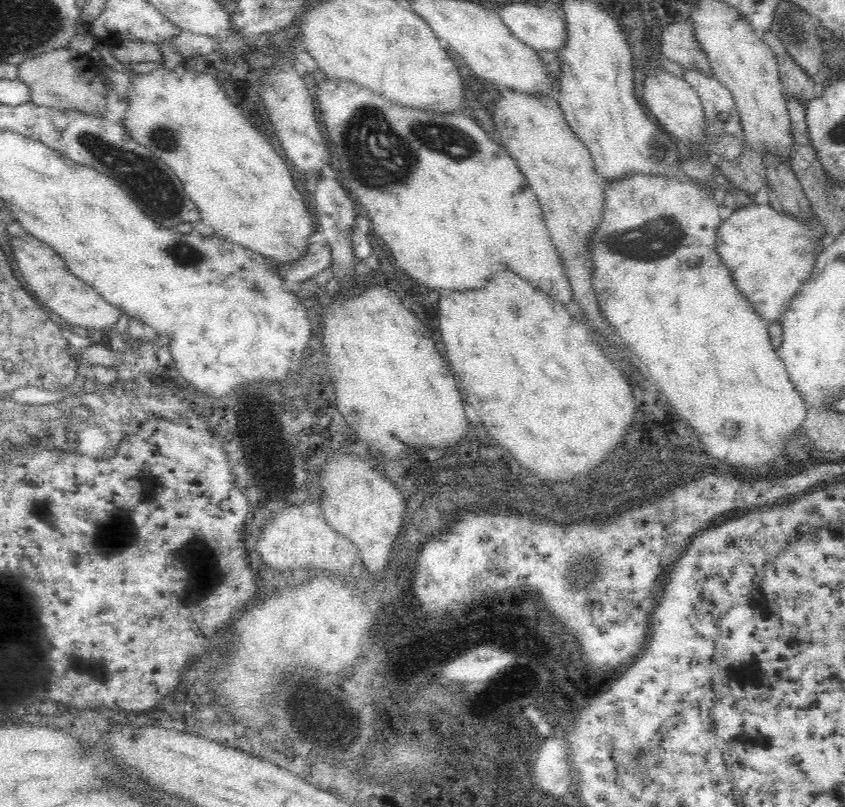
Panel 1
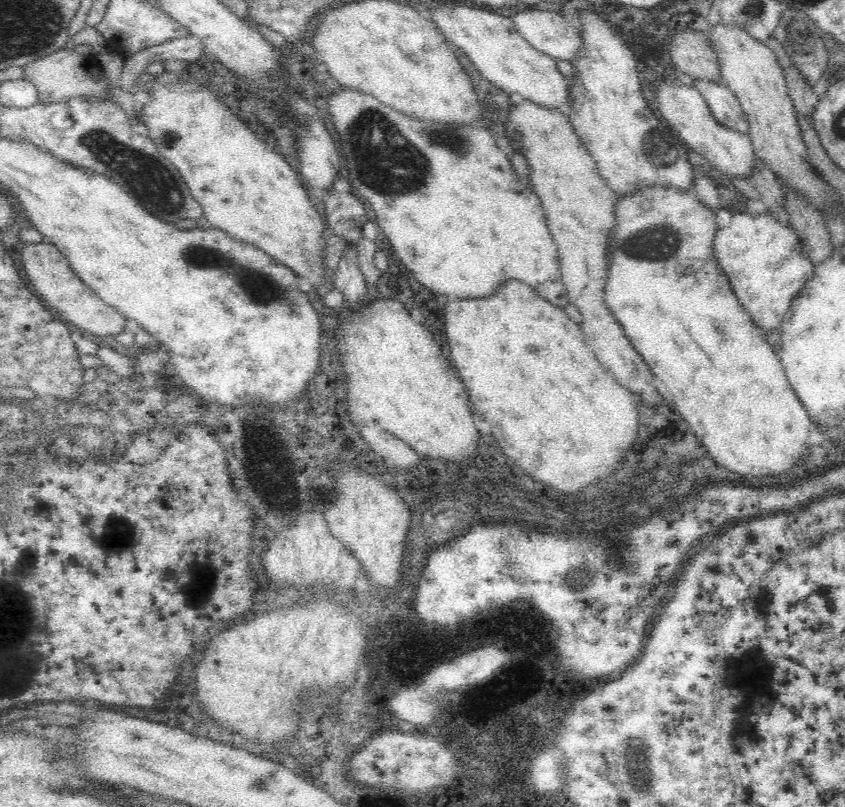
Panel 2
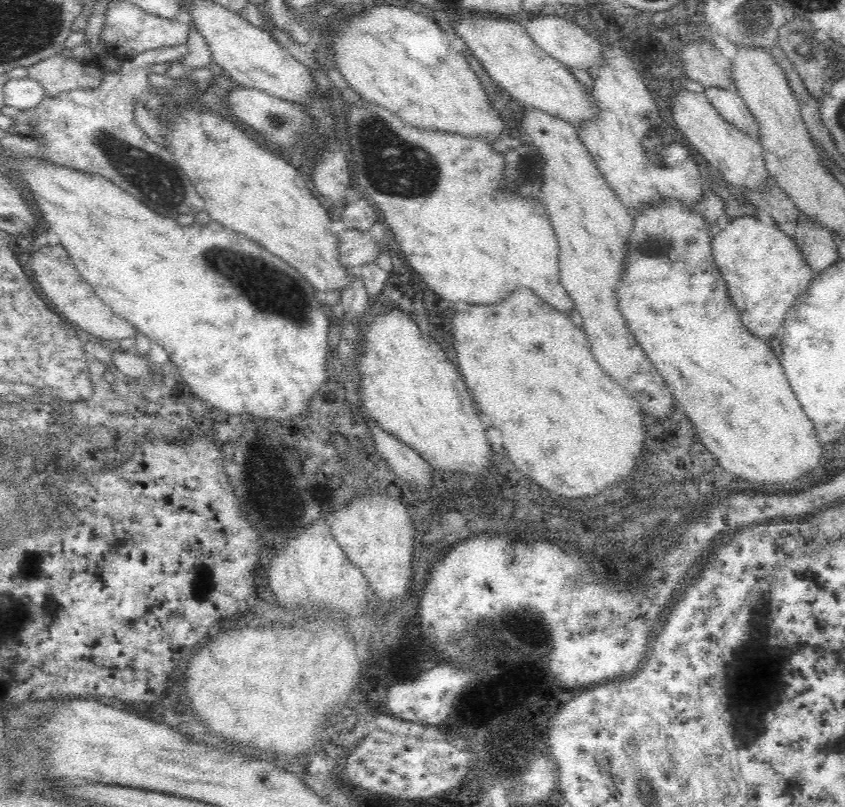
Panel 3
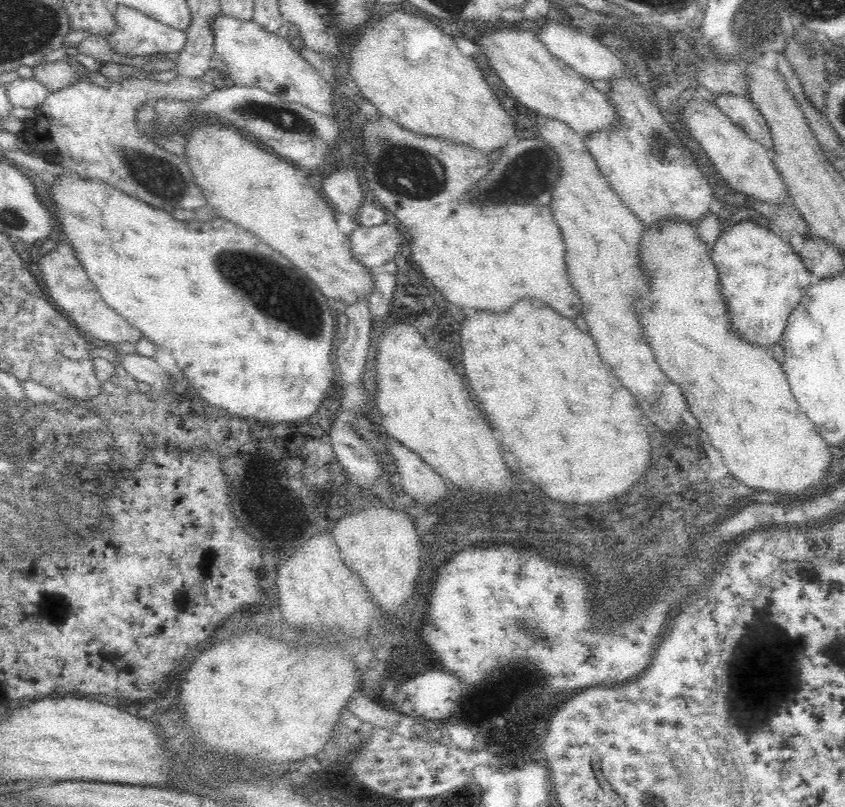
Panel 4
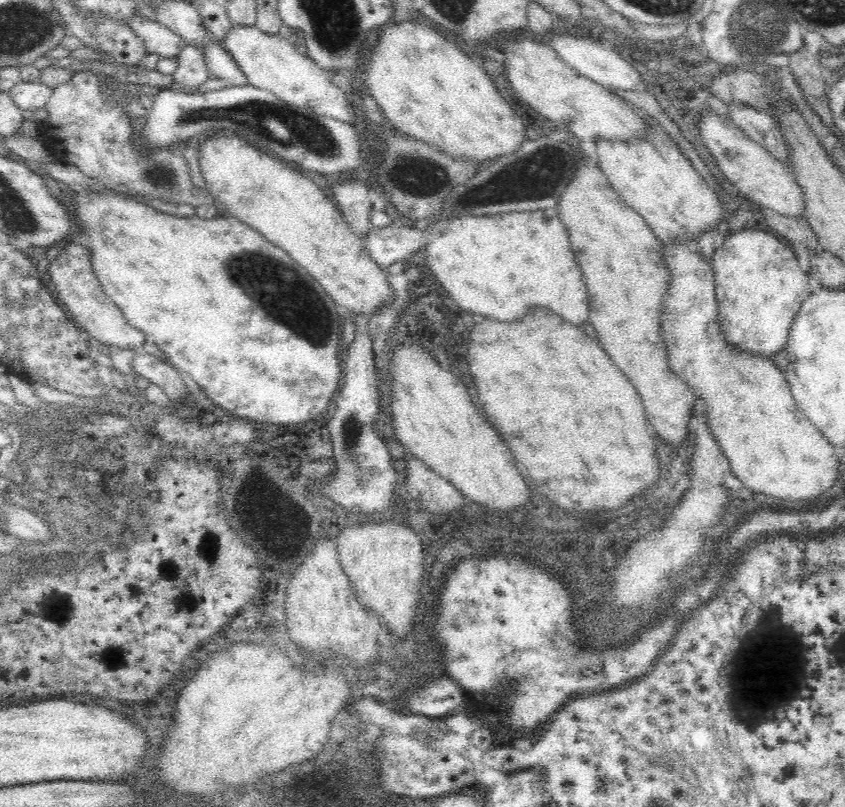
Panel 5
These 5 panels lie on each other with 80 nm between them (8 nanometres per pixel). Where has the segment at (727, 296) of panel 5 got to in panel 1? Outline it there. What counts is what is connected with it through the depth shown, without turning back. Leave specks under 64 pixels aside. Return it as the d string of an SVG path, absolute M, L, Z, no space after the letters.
M753 202L734 211L729 219L723 221L720 229L717 230L716 253L720 261L726 265L726 269L730 271L736 289L754 306L754 310L758 310L758 316L762 316L762 320L766 320L768 324L774 324L779 322L788 310L792 297L810 278L817 259L814 248L816 242L822 236L826 236L824 229L820 222L805 226L800 219L790 217L784 212L778 213L772 204L757 205Z

